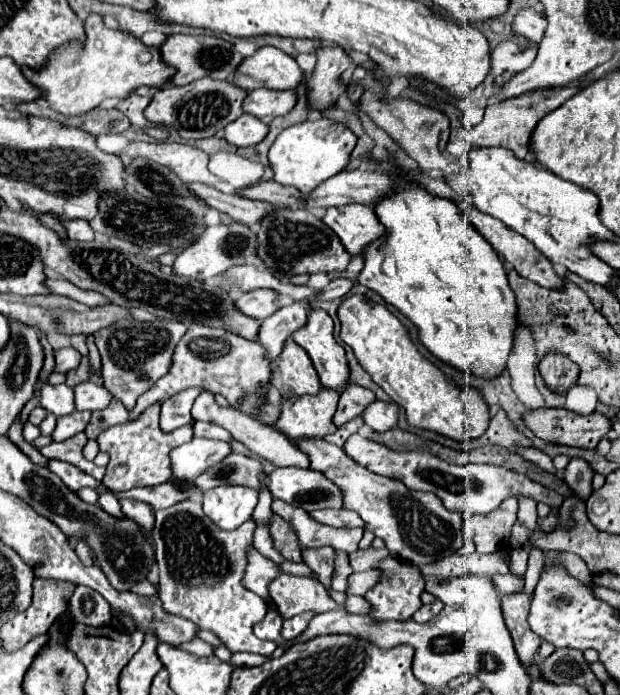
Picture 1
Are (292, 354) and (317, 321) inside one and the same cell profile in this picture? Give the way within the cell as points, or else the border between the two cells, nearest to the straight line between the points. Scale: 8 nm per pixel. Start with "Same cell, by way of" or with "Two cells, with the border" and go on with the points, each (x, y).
Two cells, with the border (292, 338), (296, 341), (296, 344), (299, 344), (307, 352), (309, 359), (312, 359), (323, 387)

